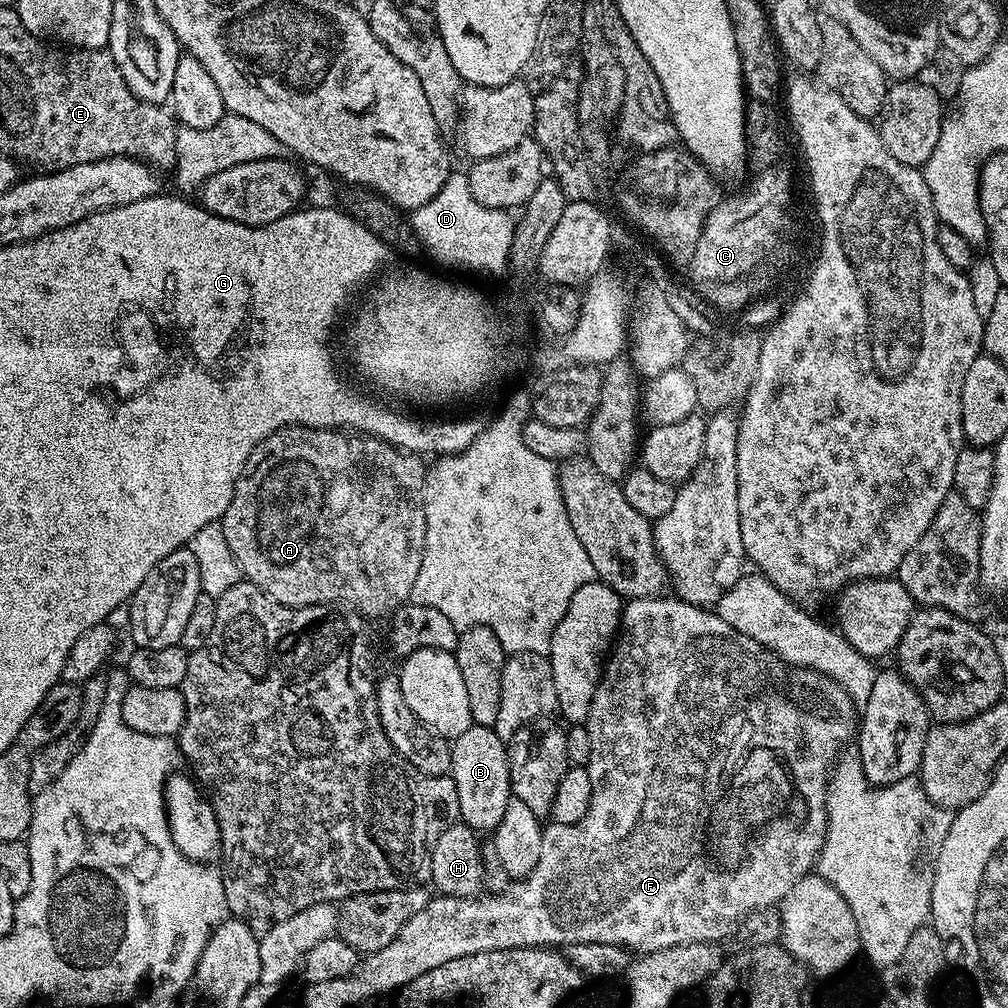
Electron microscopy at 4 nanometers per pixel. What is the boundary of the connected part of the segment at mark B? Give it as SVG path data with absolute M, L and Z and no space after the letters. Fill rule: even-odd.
M473 724L470 730L466 730L466 734L451 741L451 745L452 771L450 775L452 781L458 786L460 820L481 833L491 833L502 822L502 816L506 814L506 806L514 799L510 782L510 762L508 761L509 745L502 738L498 738L495 727L484 728L480 724Z

